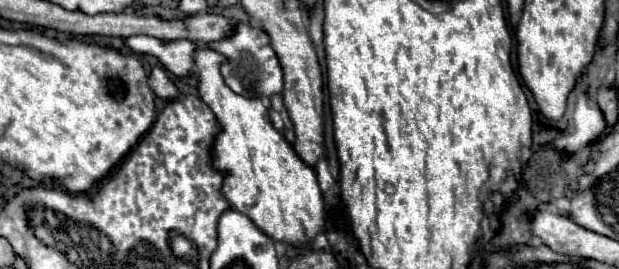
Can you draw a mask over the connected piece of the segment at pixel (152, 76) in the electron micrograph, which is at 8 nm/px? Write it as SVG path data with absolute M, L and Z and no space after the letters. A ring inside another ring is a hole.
M153 67L149 73L149 85L151 91L161 97L161 99L179 99L179 89L175 87L175 83L167 77L163 67Z

